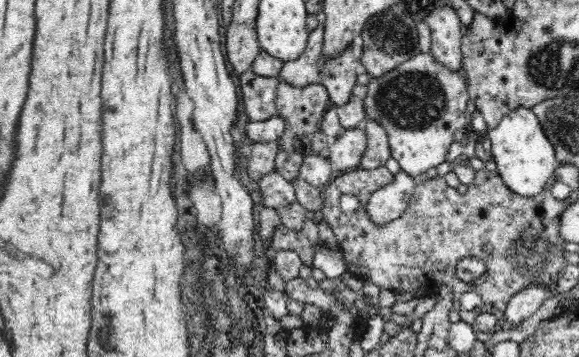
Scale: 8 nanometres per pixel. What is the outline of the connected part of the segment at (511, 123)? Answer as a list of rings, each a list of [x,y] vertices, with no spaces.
[[[517,108],[505,116],[495,129],[488,130],[497,175],[503,184],[519,196],[535,196],[544,190],[555,170],[560,166],[555,148],[545,137],[533,108]]]

